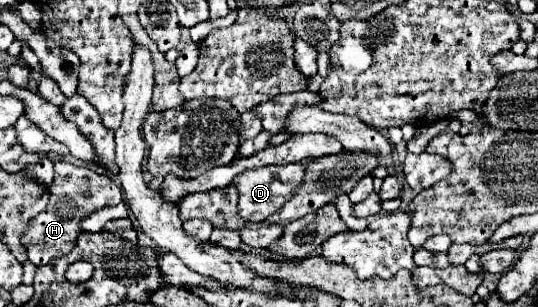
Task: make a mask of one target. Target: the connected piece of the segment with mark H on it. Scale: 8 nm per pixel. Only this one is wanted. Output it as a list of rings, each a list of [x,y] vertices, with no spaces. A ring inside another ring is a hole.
[[[55,163],[55,179],[53,185],[49,187],[49,203],[47,207],[29,221],[29,227],[25,231],[25,245],[29,247],[27,255],[29,261],[33,261],[33,265],[45,265],[49,263],[53,257],[69,253],[73,249],[73,243],[77,241],[77,235],[81,233],[79,221],[89,215],[91,211],[99,209],[99,207],[109,207],[109,205],[117,205],[123,201],[123,191],[119,187],[119,183],[103,173],[95,173],[91,169],[83,169],[83,167],[63,167],[63,171],[59,171],[59,163]],[[65,169],[73,169],[69,171],[71,175],[67,175]],[[71,177],[71,179],[67,179]]]

